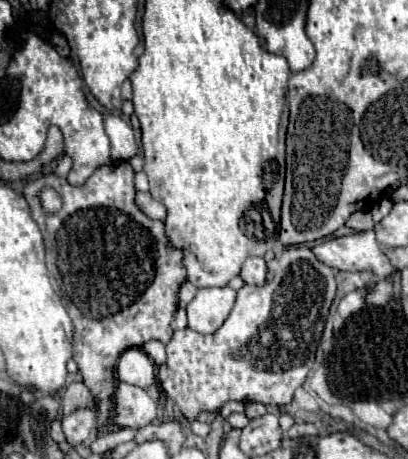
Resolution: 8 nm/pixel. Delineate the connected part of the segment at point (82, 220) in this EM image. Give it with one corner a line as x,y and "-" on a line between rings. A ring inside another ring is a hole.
127,161
117,166
103,165
83,184
71,187
57,175
43,175
25,185
23,197
29,201
29,211
33,221
39,225
45,247
47,247
47,269
53,279
55,291
61,297
73,327
73,361
79,365
83,383
89,387
93,401
97,405
97,435
111,433
109,425
113,421
113,395
117,391
115,365
119,355
129,347
141,347
143,343
157,339
169,343
173,329
171,321
177,311
179,287
187,281
187,269
183,265
183,251
169,245
165,235
165,223
153,221
141,213
135,205
135,172
-
51,185
63,197
63,209
55,215
45,215
39,205
41,187

